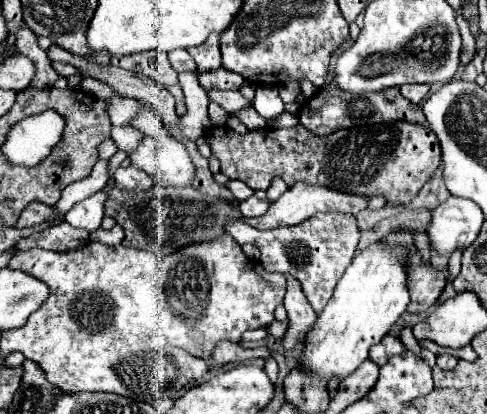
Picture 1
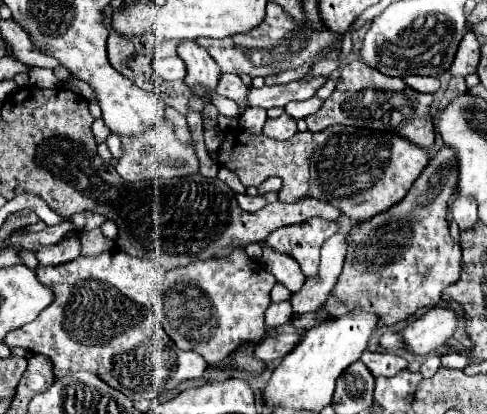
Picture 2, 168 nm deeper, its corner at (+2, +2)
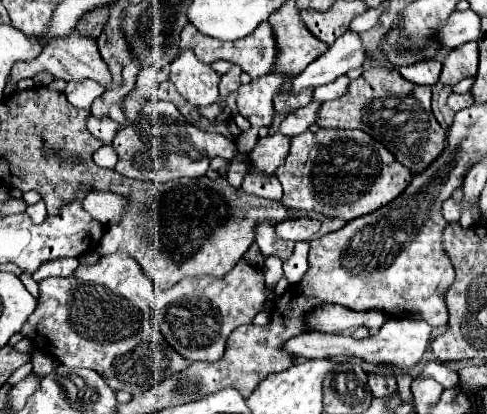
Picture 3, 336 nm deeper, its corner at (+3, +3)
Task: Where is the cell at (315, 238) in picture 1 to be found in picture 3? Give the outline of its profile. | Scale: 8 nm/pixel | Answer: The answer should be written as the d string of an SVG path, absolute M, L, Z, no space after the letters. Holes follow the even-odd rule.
M301 217L301 219L289 219L283 223L275 225L275 233L277 237L285 239L285 241L309 241L317 235L317 231L321 229L321 221L311 219L311 217Z

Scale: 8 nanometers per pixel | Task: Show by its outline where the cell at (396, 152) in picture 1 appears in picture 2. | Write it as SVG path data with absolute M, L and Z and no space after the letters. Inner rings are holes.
M330 126L322 132L298 132L290 140L226 130L218 150L220 166L238 174L244 186L260 186L270 176L282 178L280 200L316 198L330 202L350 220L368 220L400 202L428 164L428 152L406 138L354 126Z

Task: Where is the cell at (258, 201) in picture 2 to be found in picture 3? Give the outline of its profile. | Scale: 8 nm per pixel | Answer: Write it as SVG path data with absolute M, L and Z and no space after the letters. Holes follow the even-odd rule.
M251 169L241 185L245 195L253 195L253 197L261 197L261 199L281 199L283 191L281 191L281 183L277 181L277 177L265 177L263 173L257 173L257 169Z

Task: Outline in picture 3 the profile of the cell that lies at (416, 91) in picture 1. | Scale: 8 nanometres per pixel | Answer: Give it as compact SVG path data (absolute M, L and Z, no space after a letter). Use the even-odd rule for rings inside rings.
M421 61L421 65L409 65L399 71L407 81L413 81L417 85L435 85L439 81L441 61Z

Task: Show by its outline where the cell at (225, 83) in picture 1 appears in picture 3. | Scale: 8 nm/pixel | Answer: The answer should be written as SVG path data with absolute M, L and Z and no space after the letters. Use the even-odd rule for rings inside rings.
M271 73L253 79L249 85L241 85L237 89L237 111L247 117L253 127L271 125L275 113L273 97L287 79L287 73Z

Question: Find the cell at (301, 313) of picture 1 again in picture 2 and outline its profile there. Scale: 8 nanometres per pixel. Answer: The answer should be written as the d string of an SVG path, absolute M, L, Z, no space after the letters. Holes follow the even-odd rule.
M264 246L264 254L262 254L262 264L266 270L270 270L270 274L274 274L274 278L288 286L288 290L294 294L302 288L304 284L304 274L302 270L298 270L298 262L294 262L294 258L286 256L286 254L278 254L276 250L270 250L270 246Z

